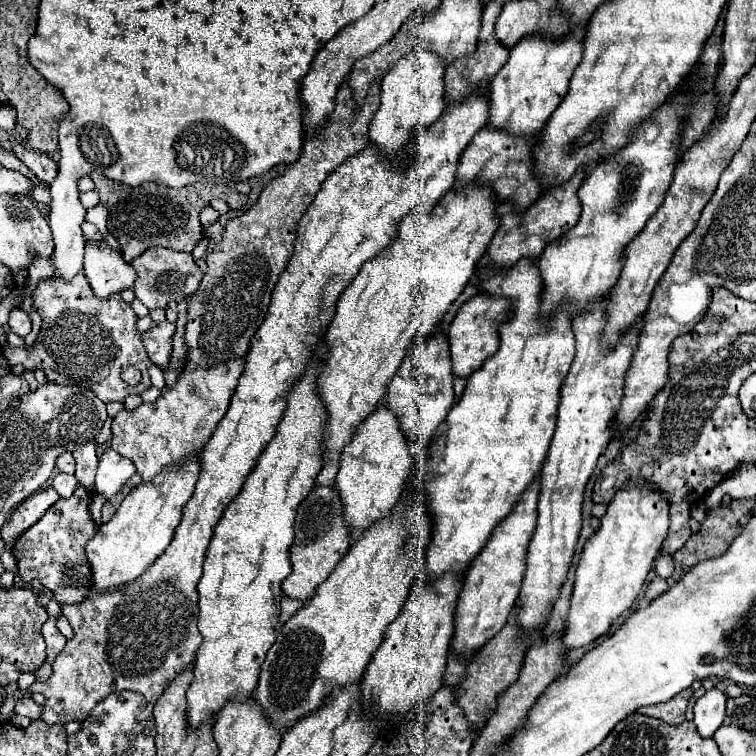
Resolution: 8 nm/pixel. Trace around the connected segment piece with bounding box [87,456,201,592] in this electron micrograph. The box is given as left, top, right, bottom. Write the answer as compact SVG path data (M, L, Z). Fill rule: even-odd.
M191 456L183 466L167 466L153 480L131 488L115 516L99 526L95 538L87 542L87 558L93 568L93 586L97 590L107 592L107 588L123 586L139 578L161 556L175 534L185 504L193 496L201 468L199 464L199 456Z

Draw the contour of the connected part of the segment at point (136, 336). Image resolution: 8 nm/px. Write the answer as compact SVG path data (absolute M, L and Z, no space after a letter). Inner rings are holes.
M79 272L71 282L59 282L55 278L39 282L31 298L43 324L31 350L13 346L5 348L5 358L11 366L23 364L29 370L41 368L51 382L79 384L97 394L105 404L125 402L127 396L141 394L151 386L147 374L151 360L147 358L141 332L137 332L137 316L119 294L107 300L95 298L85 274ZM125 364L133 364L143 372L139 386L129 386L121 380L119 374Z

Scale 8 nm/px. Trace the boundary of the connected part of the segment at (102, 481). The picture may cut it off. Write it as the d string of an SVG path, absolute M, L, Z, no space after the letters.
M113 448L105 450L99 458L99 468L97 468L97 492L103 494L105 498L115 496L135 474L135 464L131 464L129 458L123 458L119 452Z

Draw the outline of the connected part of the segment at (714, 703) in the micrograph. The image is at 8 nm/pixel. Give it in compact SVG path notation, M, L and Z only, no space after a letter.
M719 688L707 690L697 702L695 702L695 726L697 732L703 738L711 738L715 730L721 726L725 718L725 702L727 696Z

